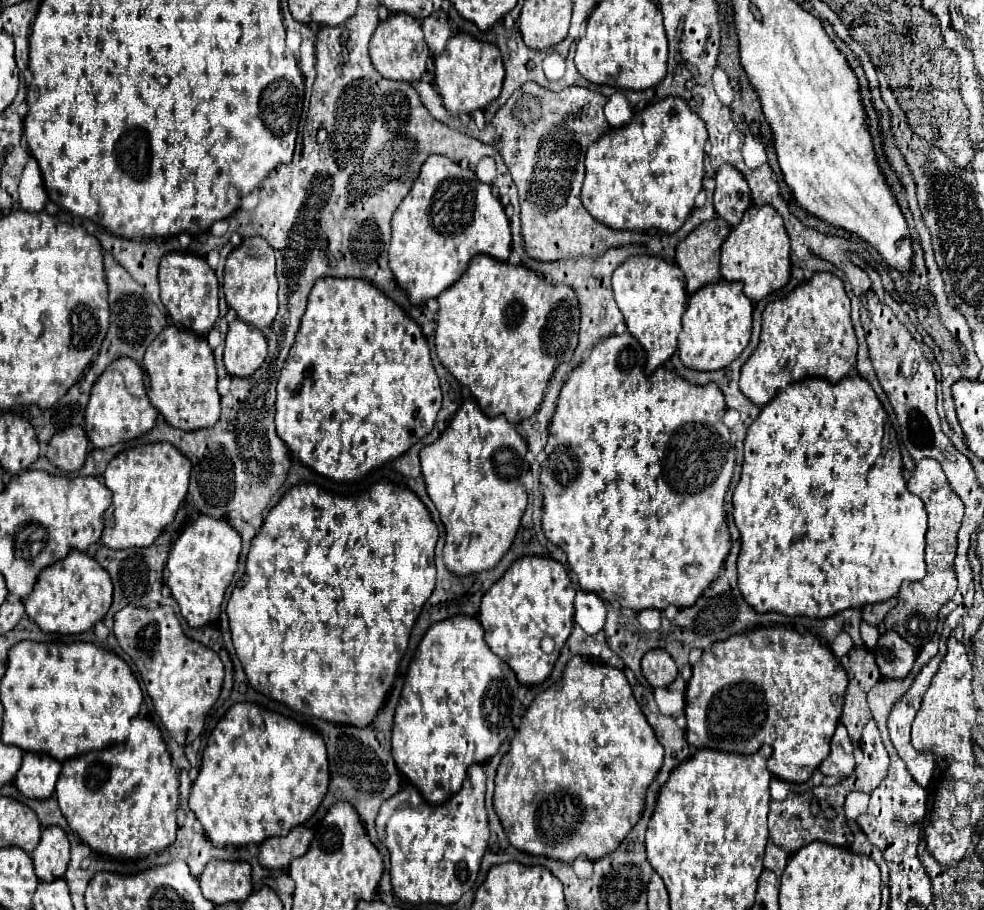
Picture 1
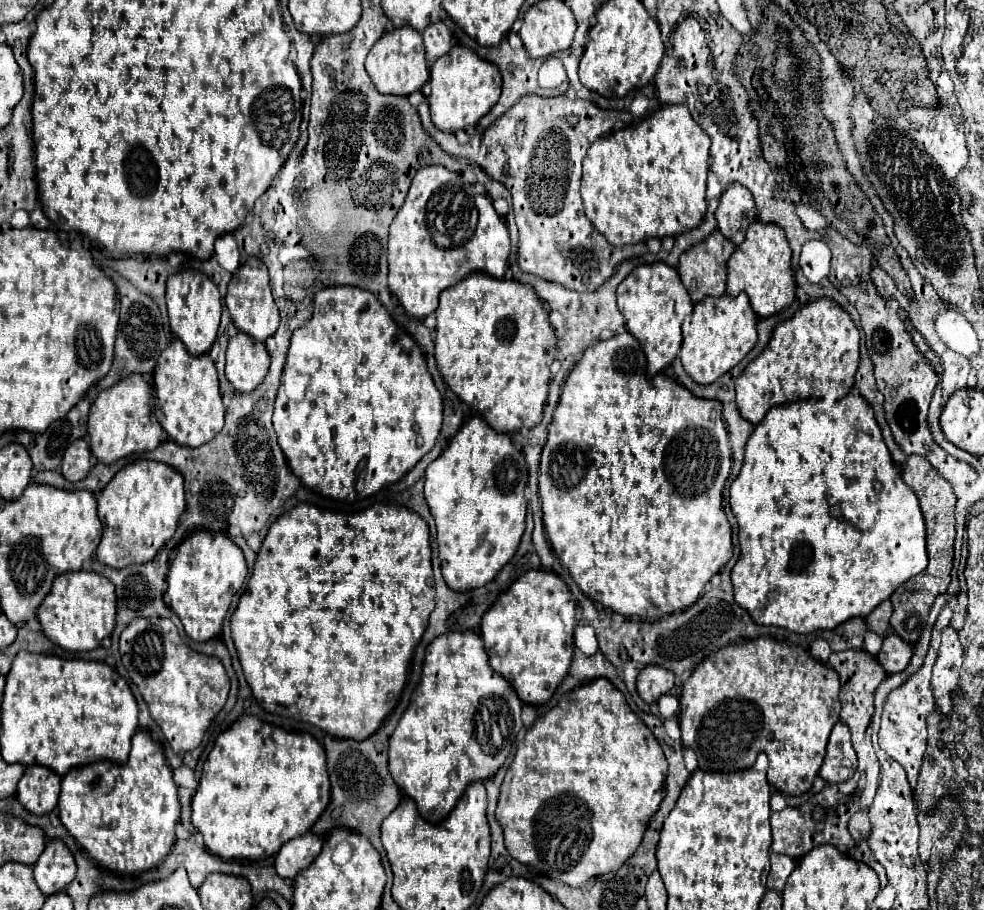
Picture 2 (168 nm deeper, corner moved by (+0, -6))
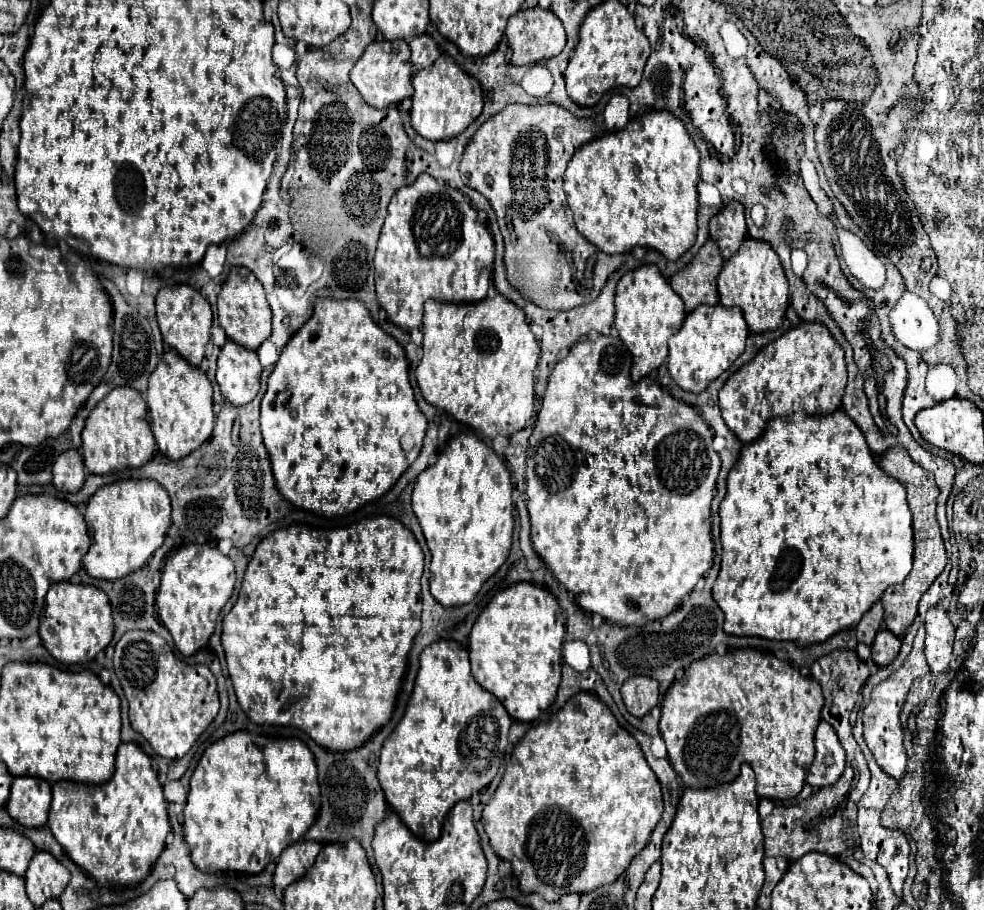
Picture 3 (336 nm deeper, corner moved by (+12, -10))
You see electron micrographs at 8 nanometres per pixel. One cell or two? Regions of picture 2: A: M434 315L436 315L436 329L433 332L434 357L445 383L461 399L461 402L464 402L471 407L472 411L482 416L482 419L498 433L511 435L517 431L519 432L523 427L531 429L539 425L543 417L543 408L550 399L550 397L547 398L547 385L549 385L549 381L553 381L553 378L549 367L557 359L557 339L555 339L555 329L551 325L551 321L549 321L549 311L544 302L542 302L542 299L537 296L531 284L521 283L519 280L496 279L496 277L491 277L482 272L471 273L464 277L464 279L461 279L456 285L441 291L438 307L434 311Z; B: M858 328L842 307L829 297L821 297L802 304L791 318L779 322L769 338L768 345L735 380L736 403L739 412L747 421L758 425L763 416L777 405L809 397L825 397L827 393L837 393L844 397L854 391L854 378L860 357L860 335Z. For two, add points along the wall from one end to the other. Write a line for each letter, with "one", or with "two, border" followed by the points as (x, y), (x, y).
A: one
B: one

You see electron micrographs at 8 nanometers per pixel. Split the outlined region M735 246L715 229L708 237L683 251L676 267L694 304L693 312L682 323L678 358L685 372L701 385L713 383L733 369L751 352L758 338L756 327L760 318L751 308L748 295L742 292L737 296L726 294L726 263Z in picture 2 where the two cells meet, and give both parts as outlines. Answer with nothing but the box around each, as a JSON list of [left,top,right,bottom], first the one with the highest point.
[[676,229,735,304],[678,293,760,385]]

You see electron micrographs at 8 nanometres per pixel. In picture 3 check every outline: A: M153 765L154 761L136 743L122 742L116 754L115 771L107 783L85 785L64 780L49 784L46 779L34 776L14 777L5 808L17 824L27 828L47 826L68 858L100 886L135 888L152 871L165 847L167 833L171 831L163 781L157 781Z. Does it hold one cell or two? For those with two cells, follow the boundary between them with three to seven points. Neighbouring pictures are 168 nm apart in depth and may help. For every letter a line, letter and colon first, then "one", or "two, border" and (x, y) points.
A: two, border (52, 784), (49, 805), (47, 825)

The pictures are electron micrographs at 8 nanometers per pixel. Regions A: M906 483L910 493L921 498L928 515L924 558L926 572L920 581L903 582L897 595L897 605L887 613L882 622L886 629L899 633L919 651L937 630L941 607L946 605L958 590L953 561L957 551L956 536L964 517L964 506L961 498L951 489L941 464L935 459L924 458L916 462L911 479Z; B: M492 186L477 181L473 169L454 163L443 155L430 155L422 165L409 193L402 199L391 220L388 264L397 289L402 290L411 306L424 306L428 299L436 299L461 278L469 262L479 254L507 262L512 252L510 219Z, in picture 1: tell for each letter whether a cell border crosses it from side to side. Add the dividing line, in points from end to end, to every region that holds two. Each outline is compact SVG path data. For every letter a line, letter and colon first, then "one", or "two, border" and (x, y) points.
A: one
B: one

